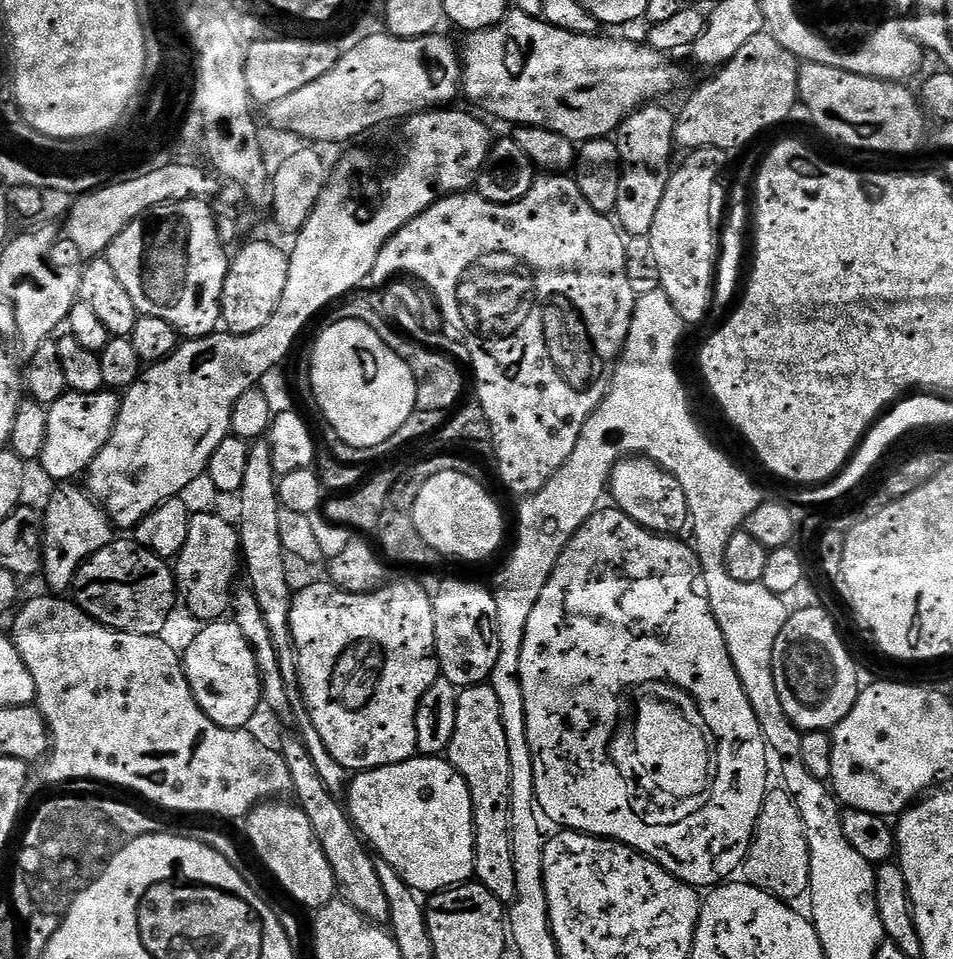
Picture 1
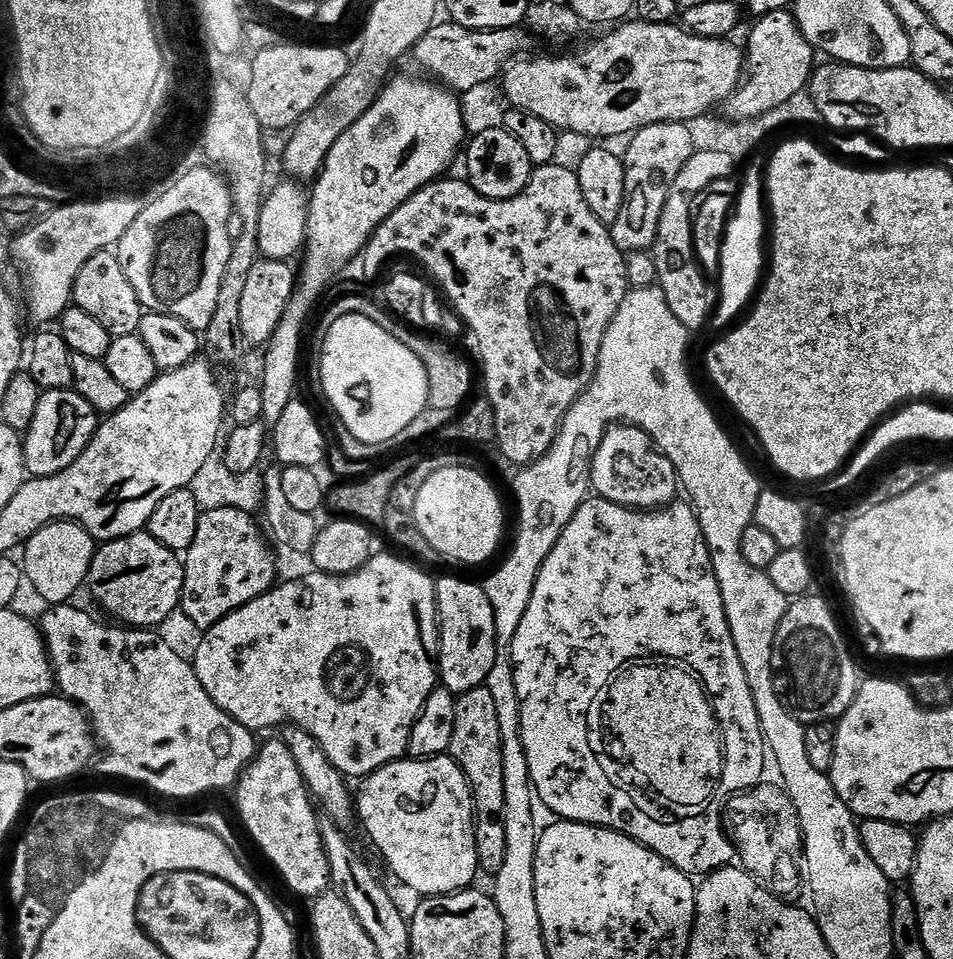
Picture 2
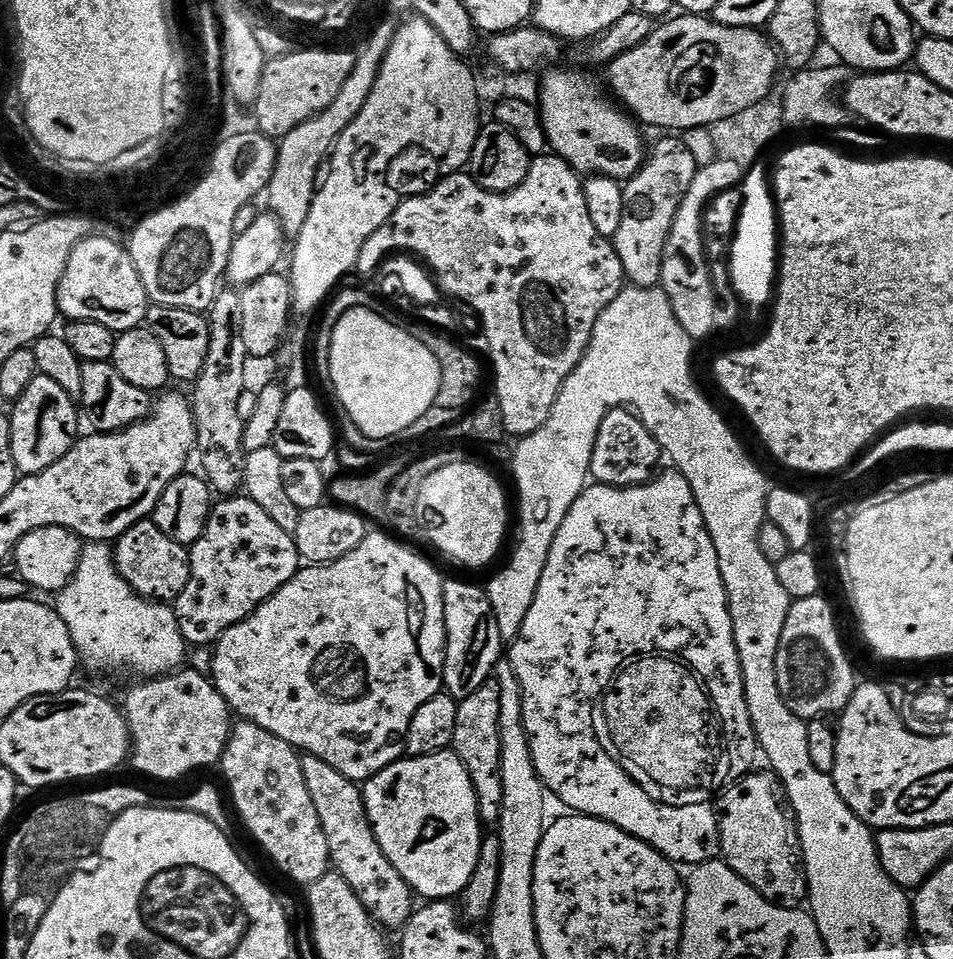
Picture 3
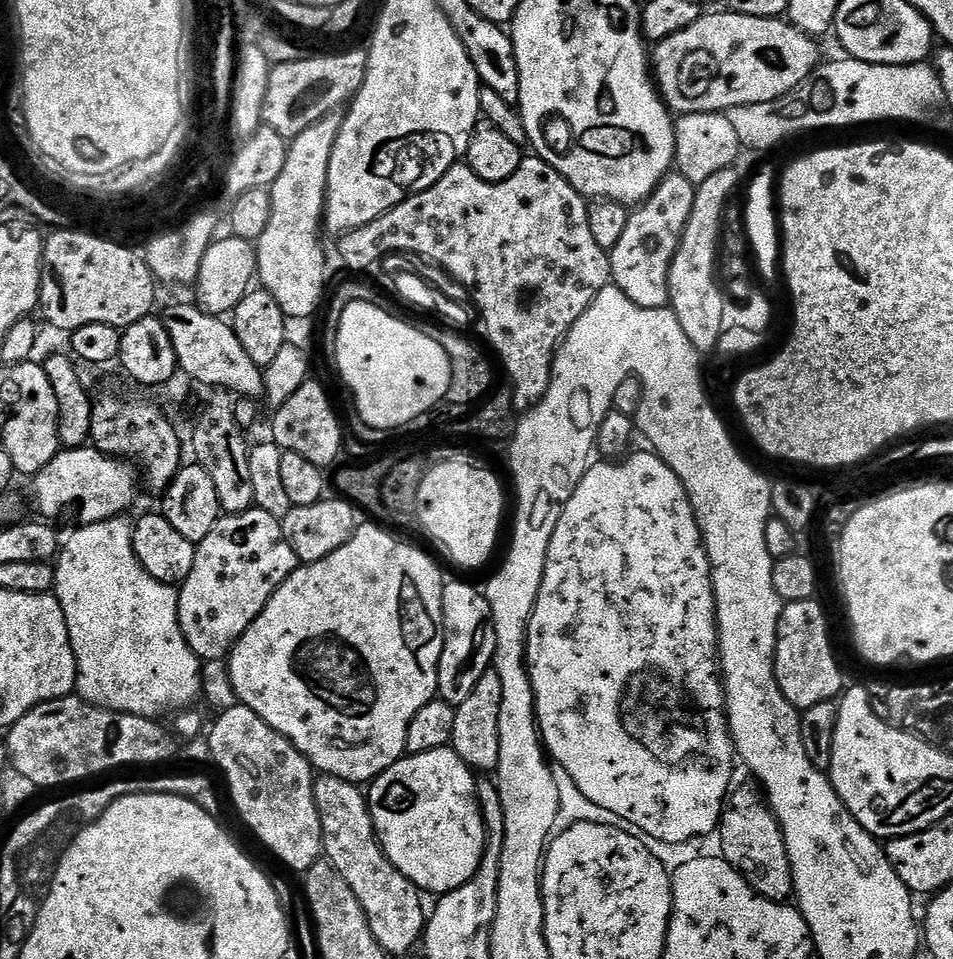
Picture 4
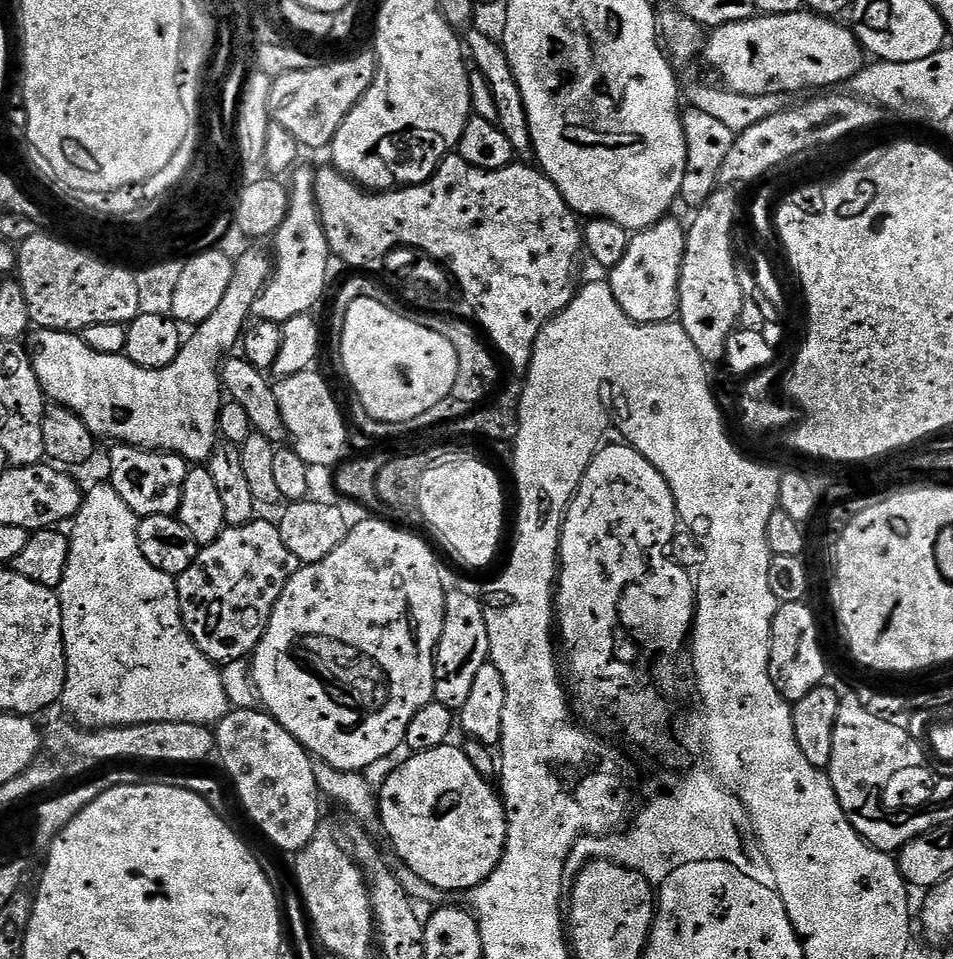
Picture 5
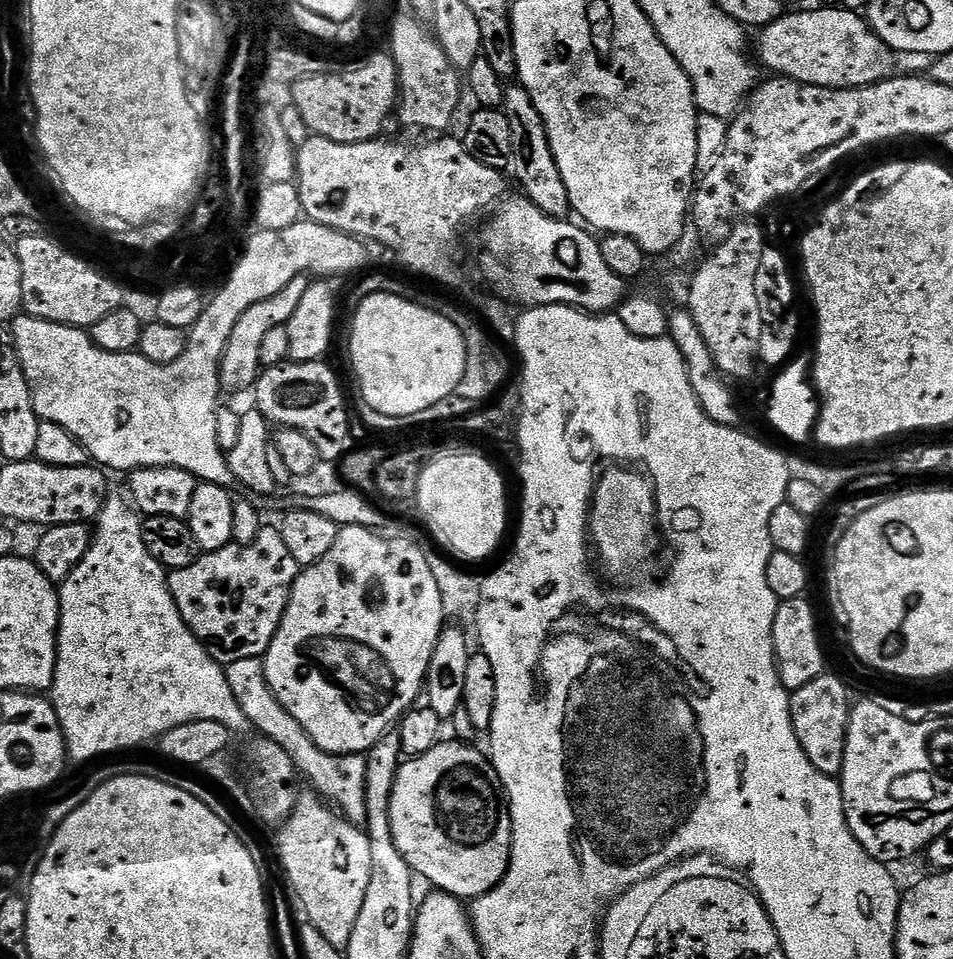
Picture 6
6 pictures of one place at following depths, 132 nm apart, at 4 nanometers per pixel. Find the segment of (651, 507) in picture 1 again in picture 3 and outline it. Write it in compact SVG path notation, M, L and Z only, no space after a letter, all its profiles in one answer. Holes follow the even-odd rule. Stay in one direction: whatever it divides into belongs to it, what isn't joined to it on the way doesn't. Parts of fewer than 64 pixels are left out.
M622 406L607 409L595 436L591 454L589 475L595 483L627 488L630 485L644 484L655 473L654 466L662 460L660 444L639 416Z

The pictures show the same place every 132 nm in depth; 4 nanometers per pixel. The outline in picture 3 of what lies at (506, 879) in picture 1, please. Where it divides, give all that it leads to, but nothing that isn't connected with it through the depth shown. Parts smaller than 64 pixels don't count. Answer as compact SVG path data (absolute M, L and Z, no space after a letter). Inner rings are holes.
M493 678L482 682L470 698L458 703L458 722L454 725L454 738L451 751L466 766L466 774L470 774L470 782L476 791L476 799L485 802L493 796L504 795L502 790L502 738L500 737L500 715L502 714L502 686Z

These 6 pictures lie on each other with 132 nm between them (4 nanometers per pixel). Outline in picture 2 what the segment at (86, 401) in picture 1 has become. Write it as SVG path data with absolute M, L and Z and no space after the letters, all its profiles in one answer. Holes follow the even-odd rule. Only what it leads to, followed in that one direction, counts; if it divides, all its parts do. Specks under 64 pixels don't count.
M75 390L45 391L38 402L38 410L34 412L34 422L23 437L28 476L53 476L69 468L84 453L97 427L96 408L90 406L90 402L86 402L86 398L79 396Z

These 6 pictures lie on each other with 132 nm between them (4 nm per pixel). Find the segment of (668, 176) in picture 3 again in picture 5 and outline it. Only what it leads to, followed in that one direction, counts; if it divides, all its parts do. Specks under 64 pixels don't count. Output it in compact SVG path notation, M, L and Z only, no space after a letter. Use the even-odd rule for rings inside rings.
M665 218L649 228L641 228L632 236L622 262L606 276L614 294L614 302L622 306L628 319L635 324L666 324L677 319L680 310L680 275L682 258L686 254L685 225Z

